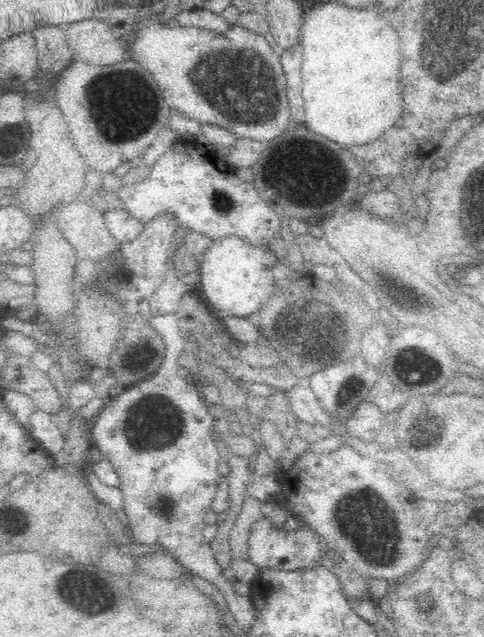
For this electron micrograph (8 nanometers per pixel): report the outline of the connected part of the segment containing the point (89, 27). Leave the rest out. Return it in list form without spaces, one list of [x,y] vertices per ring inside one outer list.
[[[83,19],[65,27],[68,47],[83,61],[107,66],[129,59],[128,47],[116,36],[105,21]]]

